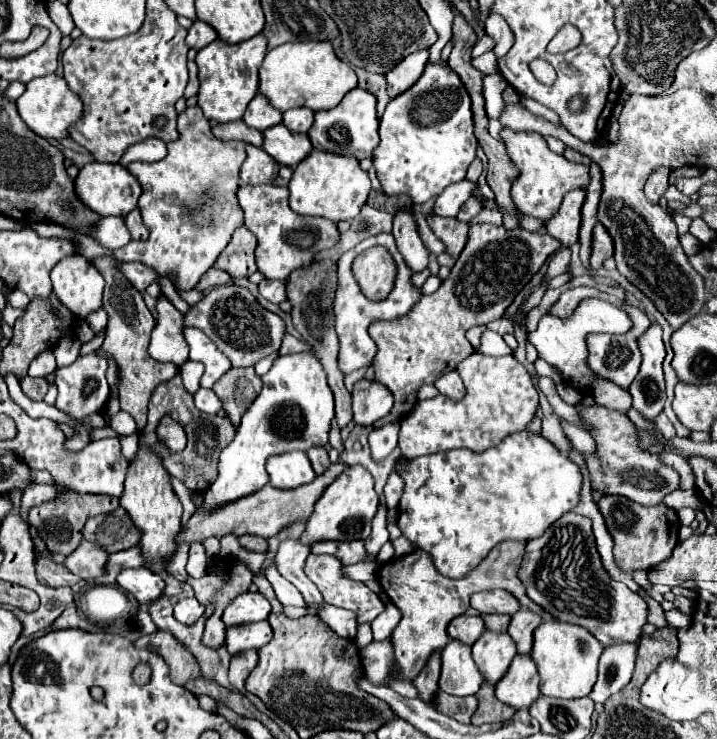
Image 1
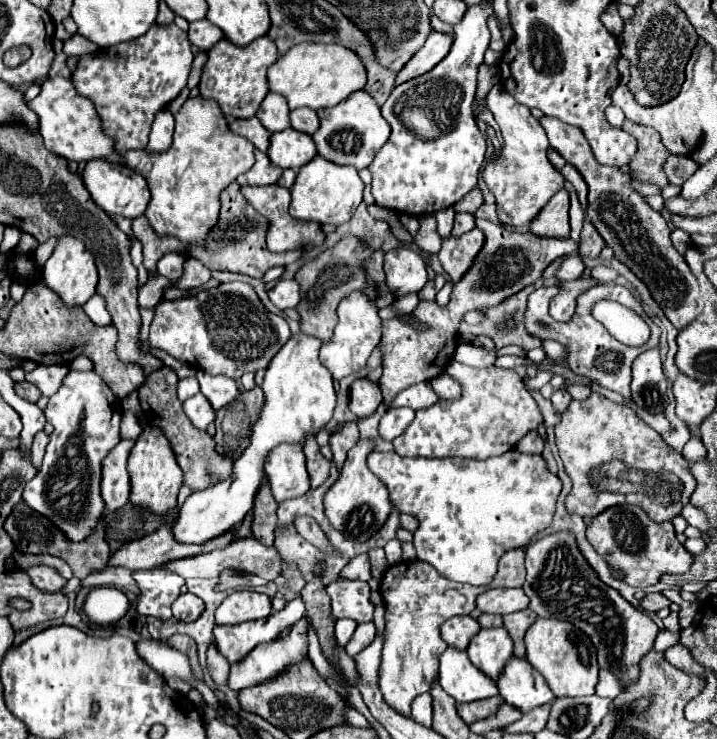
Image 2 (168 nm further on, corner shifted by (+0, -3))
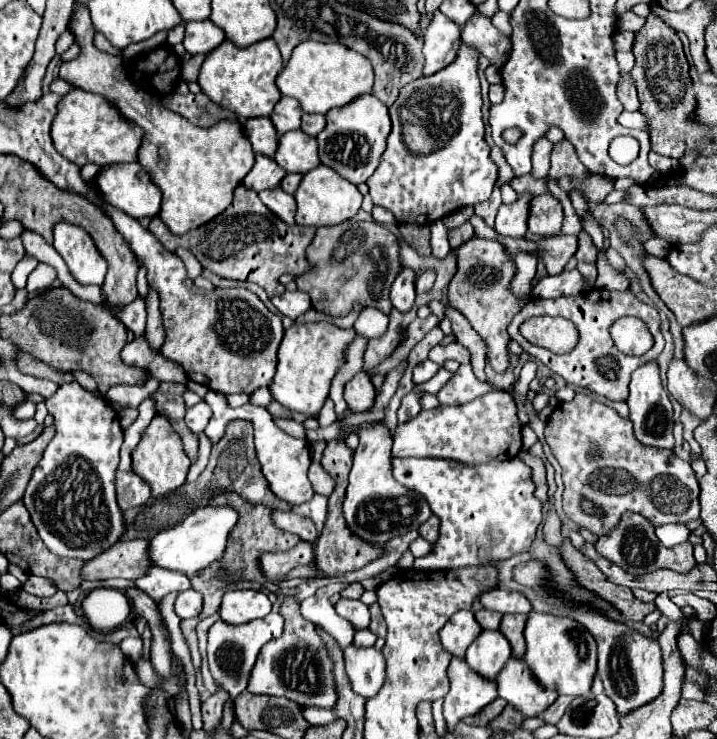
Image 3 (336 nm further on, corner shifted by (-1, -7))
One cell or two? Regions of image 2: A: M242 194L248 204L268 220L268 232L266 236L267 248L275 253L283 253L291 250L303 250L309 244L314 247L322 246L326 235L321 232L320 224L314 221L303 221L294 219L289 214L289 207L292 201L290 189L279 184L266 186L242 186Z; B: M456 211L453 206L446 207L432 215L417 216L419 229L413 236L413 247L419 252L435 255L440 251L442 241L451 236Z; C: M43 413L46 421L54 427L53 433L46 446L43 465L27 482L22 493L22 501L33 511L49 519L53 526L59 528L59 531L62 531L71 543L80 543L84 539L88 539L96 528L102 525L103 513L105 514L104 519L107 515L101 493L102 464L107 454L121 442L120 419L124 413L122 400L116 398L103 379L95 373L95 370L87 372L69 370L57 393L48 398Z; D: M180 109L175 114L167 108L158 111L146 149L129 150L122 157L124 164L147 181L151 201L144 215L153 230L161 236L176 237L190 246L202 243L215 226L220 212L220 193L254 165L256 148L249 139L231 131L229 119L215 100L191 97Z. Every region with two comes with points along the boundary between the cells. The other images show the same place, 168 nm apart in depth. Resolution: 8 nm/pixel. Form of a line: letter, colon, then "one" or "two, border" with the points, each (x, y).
A: one
B: two, border (434, 213), (436, 232), (443, 240)
C: one
D: two, border (174, 114), (171, 143), (168, 148), (163, 151), (148, 151), (145, 149)

